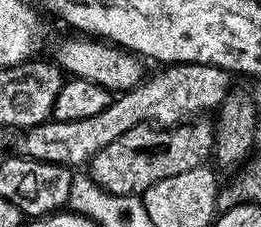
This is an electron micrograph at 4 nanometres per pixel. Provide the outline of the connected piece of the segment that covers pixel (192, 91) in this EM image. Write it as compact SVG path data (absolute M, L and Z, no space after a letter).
M173 63L159 69L155 76L144 78L143 82L131 87L128 91L122 92L112 103L105 109L101 109L101 113L96 113L94 117L85 117L85 121L61 121L56 119L46 123L38 123L36 127L26 128L25 135L27 140L21 147L22 154L29 159L37 161L49 161L56 163L62 167L79 169L82 165L90 164L91 158L101 149L105 149L105 145L109 145L109 141L117 141L117 137L121 137L121 133L129 133L129 129L134 127L142 127L148 123L151 125L174 125L190 120L192 117L199 117L202 111L210 109L218 109L223 104L223 98L228 91L232 90L232 76L226 71L222 71L219 67L210 67L209 65L201 65L200 63Z

